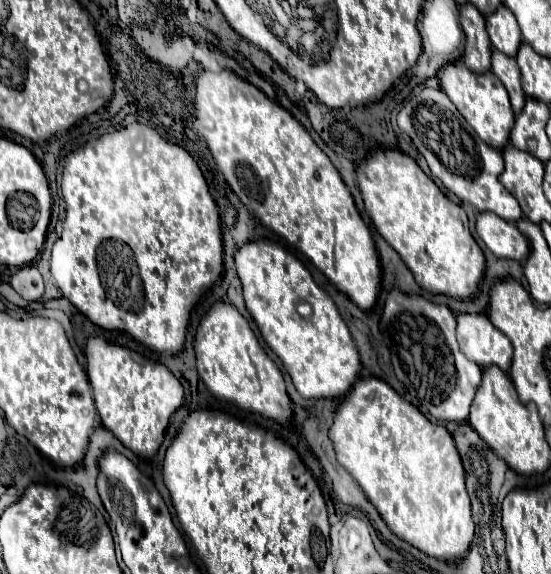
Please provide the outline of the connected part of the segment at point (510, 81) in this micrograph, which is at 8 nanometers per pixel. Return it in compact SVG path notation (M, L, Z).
M493 50L491 70L499 76L499 80L507 88L513 112L519 114L523 110L523 104L525 104L525 92L521 88L521 74L519 74L519 66L517 66L515 58L505 56L499 50Z

